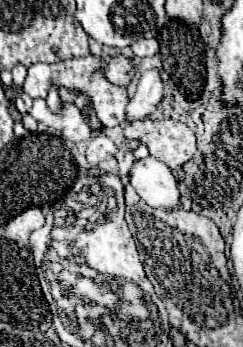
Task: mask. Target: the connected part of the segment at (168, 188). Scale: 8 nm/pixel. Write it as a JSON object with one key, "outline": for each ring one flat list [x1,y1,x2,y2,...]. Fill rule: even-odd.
{"outline":[[153,157,135,161,129,181,149,207,167,211,181,207,179,181,163,161]]}

